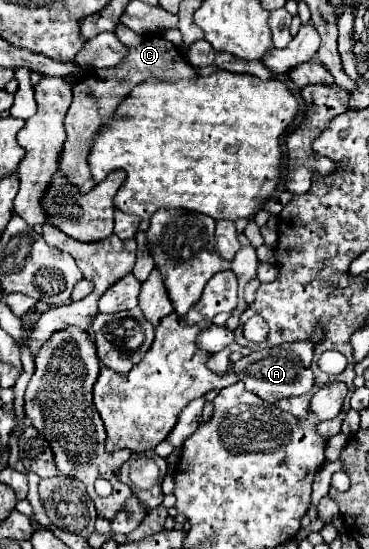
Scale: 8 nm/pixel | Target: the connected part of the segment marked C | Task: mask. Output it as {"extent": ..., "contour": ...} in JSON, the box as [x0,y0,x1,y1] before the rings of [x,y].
{"extent":[60,23,198,193],"contour":[[[122,23],[116,27],[116,37],[128,47],[128,55],[122,59],[120,65],[106,69],[102,73],[102,79],[98,77],[78,77],[72,85],[72,93],[74,93],[74,101],[66,113],[64,125],[66,125],[66,143],[60,155],[60,171],[64,177],[68,177],[68,181],[72,185],[76,185],[82,193],[90,191],[94,187],[94,181],[90,179],[90,167],[88,167],[88,153],[90,153],[90,145],[94,135],[100,131],[100,127],[112,119],[114,109],[124,101],[124,97],[132,91],[134,85],[142,83],[148,77],[162,77],[162,79],[192,79],[198,77],[196,69],[192,65],[186,63],[186,59],[182,57],[182,53],[170,43],[166,41],[162,35],[138,35],[132,29],[124,27]]]}

